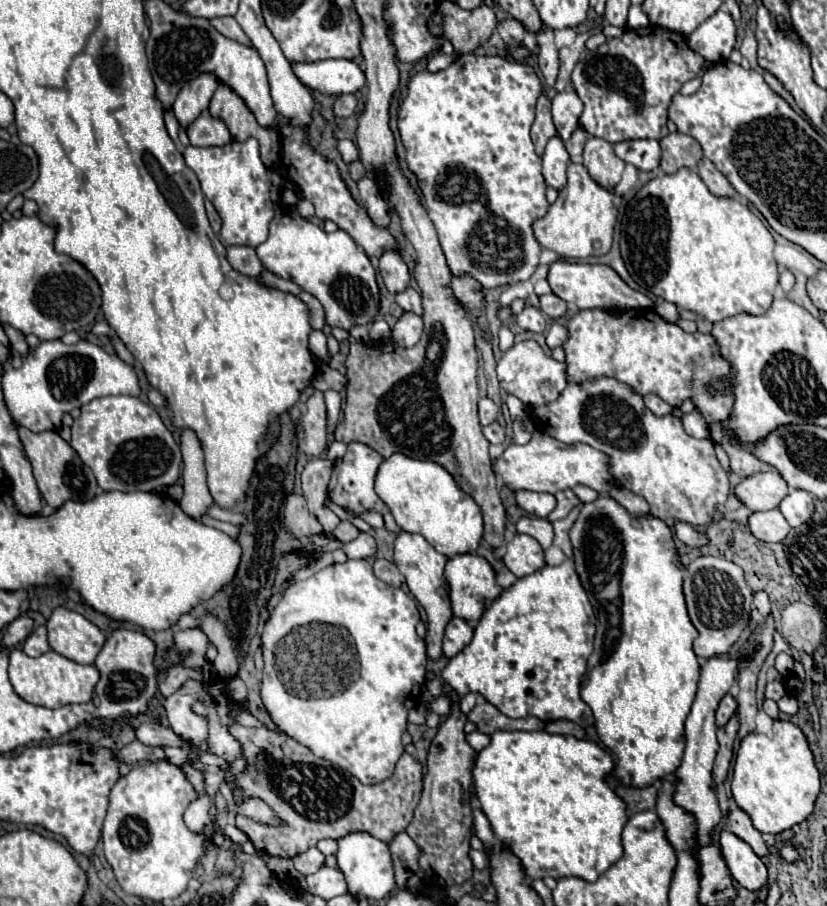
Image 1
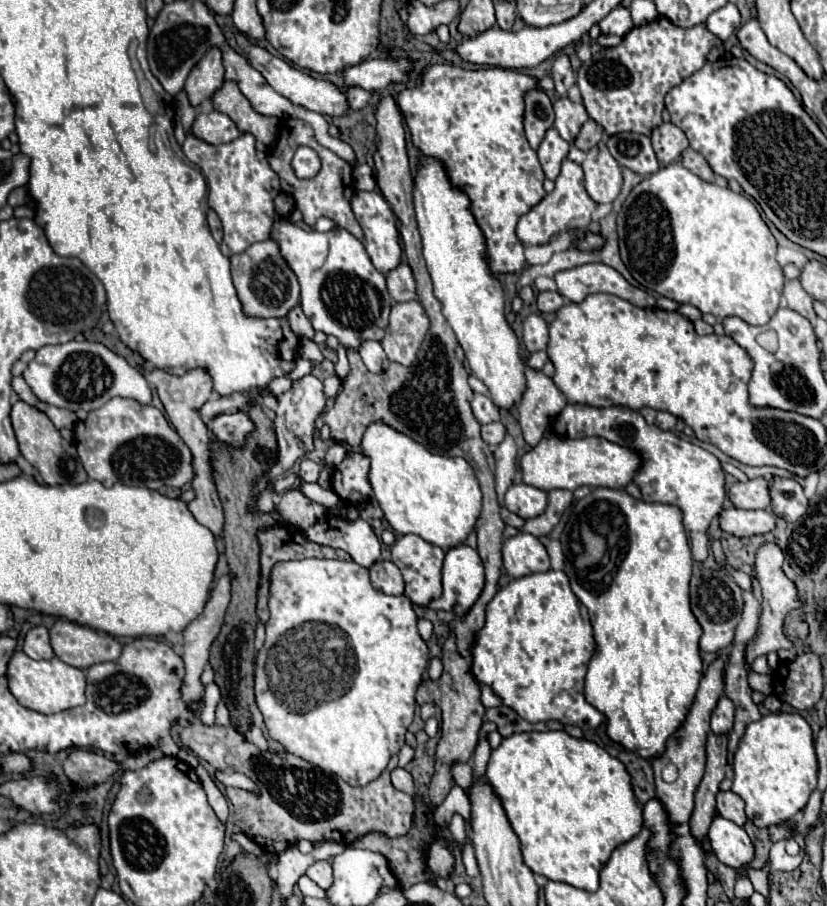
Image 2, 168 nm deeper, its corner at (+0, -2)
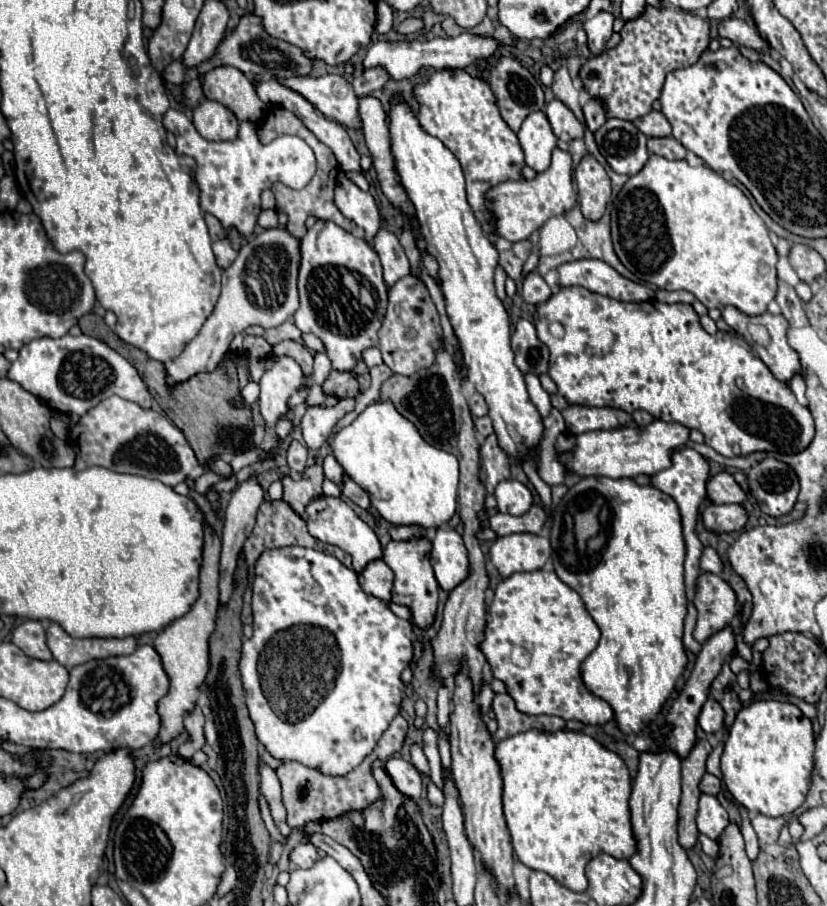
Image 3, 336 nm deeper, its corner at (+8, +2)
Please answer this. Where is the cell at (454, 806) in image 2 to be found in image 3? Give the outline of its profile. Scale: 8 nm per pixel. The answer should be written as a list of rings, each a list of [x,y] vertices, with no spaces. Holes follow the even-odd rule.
[[[440,728],[440,756],[442,756],[442,764],[444,768],[450,766],[450,742],[446,742],[446,728]]]

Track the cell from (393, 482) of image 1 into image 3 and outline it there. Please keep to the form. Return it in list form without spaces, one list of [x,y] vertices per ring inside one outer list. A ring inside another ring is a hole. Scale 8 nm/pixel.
[[[374,400],[368,404],[352,424],[332,436],[330,450],[344,472],[366,490],[378,514],[394,526],[416,524],[422,528],[440,528],[456,512],[456,456],[428,444],[416,426],[394,410],[392,402]]]

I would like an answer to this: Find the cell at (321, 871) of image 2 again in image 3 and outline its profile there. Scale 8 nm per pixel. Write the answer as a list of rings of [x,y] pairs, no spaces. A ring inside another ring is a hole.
[[[298,844],[290,852],[290,862],[298,868],[310,868],[318,860],[318,850],[312,844]]]

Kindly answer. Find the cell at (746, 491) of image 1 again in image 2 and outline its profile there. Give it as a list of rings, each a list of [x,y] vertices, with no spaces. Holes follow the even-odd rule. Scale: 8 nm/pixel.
[[[754,478],[748,482],[736,482],[728,490],[728,498],[736,508],[758,510],[770,506],[770,482],[766,478]]]

